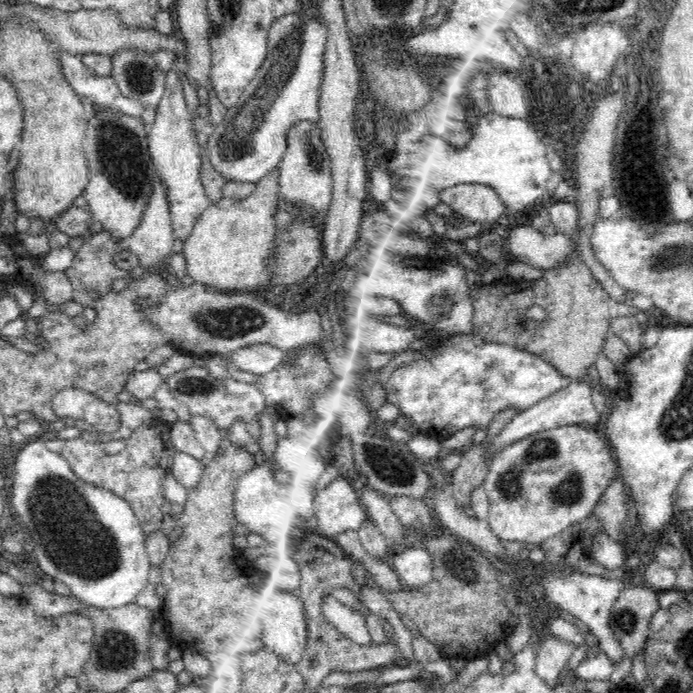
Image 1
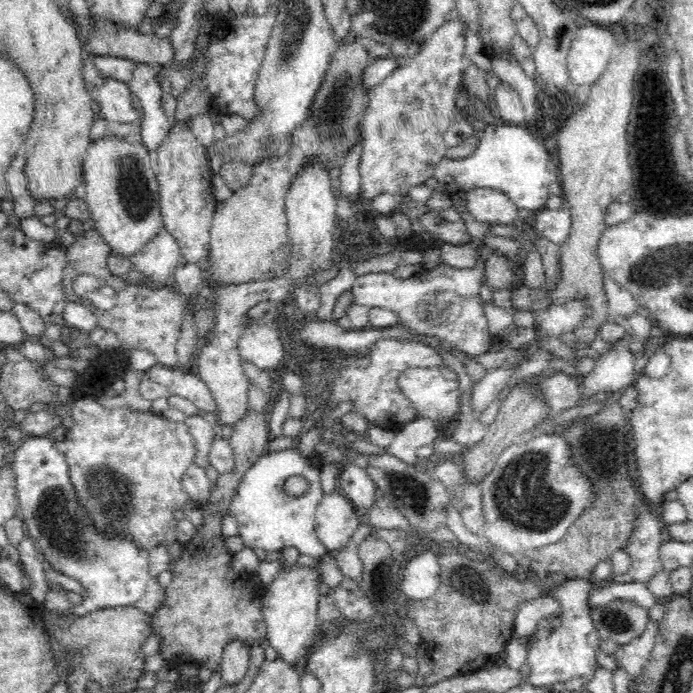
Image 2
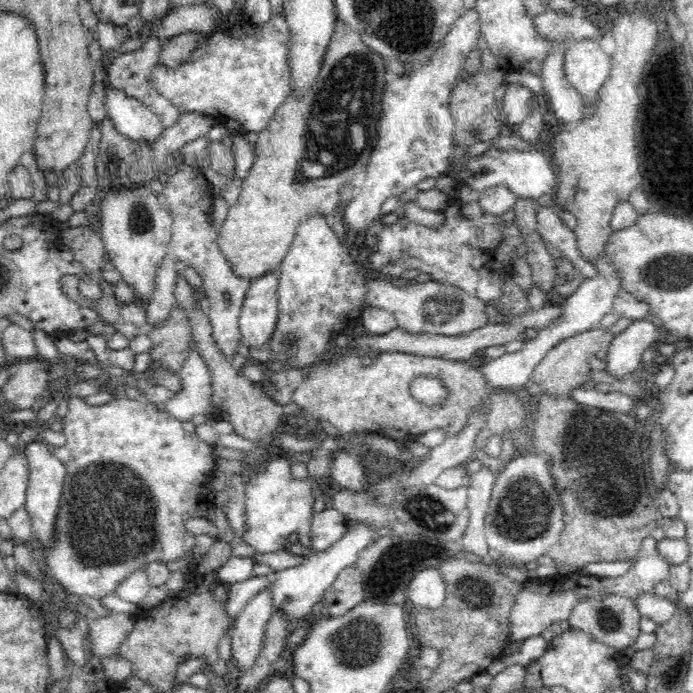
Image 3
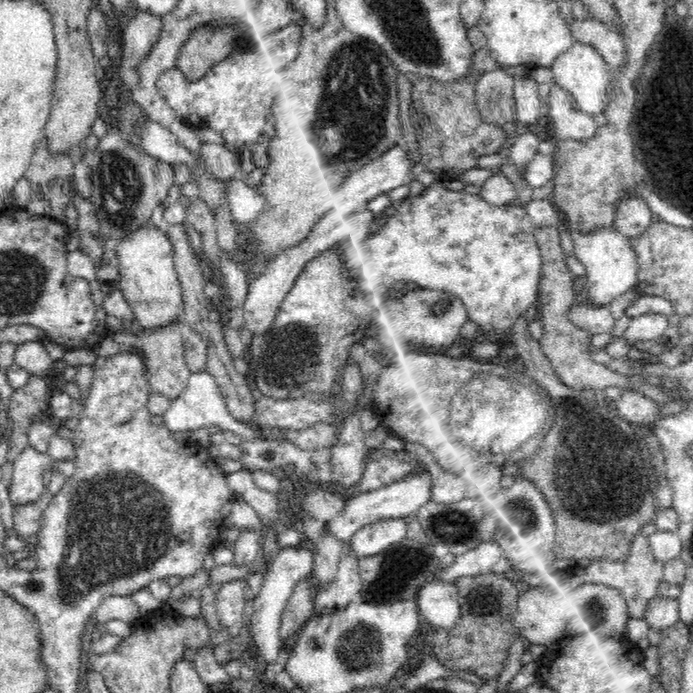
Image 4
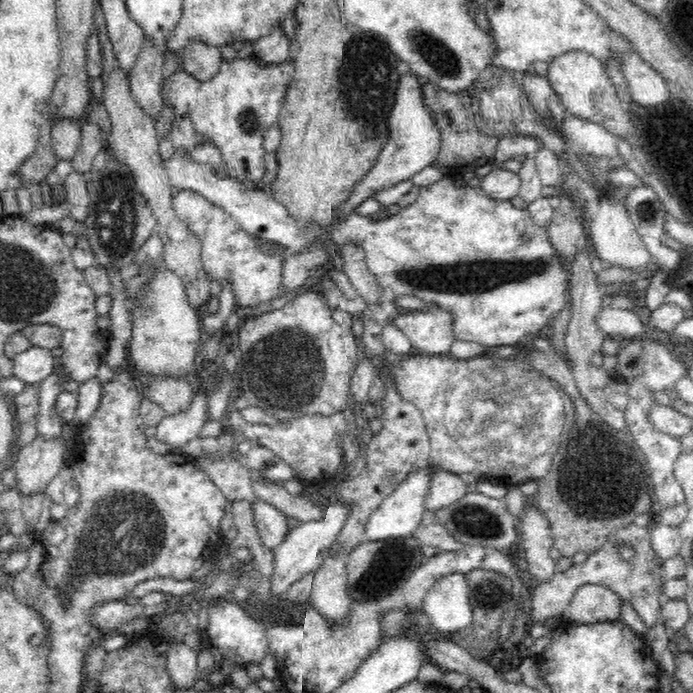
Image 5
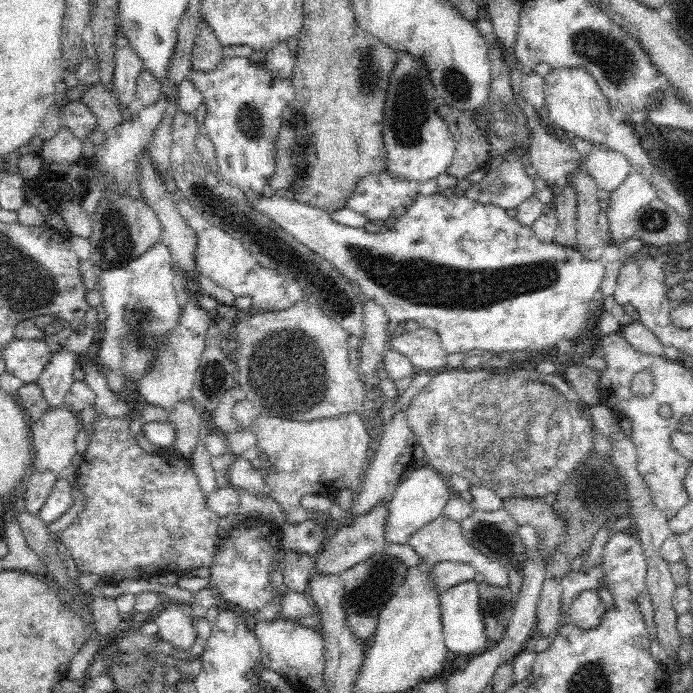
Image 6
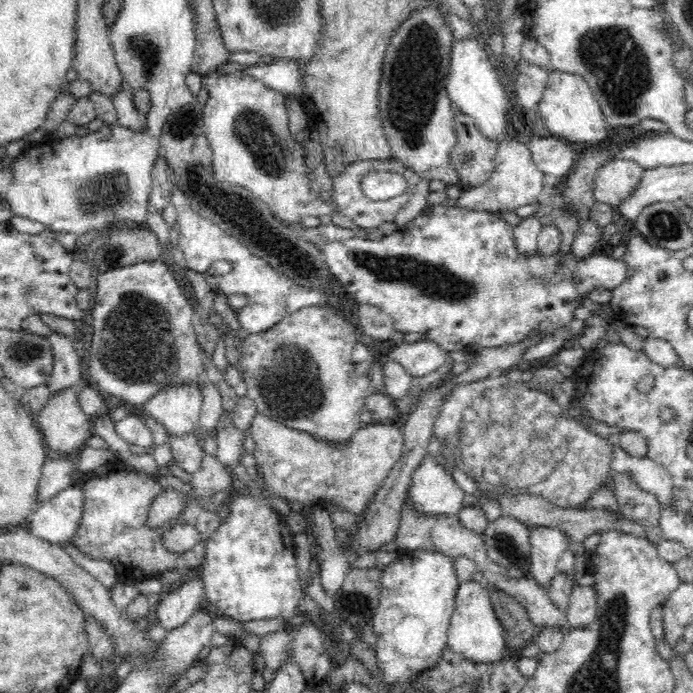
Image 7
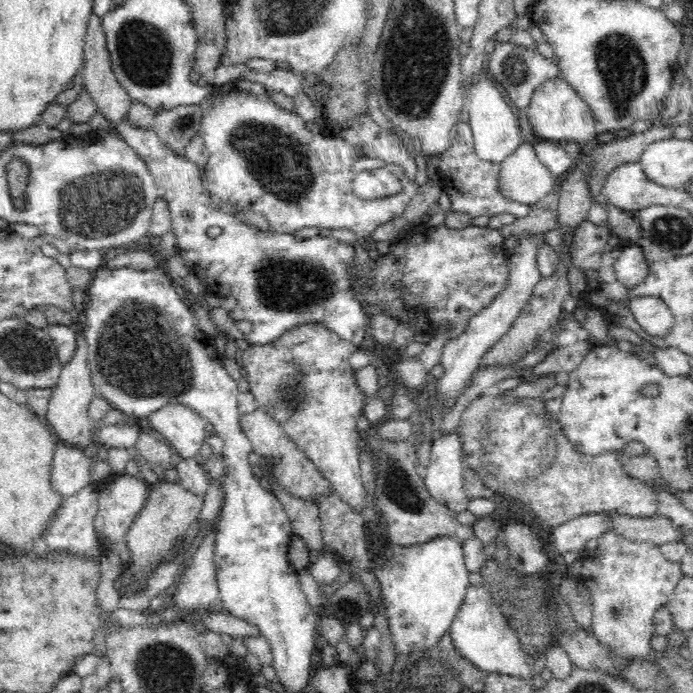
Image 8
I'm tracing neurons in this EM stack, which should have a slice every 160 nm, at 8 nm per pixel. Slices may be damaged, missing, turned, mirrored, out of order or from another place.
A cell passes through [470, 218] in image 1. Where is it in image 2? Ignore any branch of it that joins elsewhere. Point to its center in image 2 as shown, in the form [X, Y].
[493, 207]

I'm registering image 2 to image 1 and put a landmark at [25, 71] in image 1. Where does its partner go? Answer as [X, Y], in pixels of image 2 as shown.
[26, 68]

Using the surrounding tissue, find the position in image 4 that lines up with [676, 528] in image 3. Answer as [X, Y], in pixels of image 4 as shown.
[674, 524]

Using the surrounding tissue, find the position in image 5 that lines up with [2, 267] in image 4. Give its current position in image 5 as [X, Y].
[0, 271]

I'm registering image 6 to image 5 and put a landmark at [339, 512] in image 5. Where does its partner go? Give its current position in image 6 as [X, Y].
[339, 520]

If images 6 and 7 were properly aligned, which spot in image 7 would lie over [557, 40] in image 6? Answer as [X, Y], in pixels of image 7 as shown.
[557, 40]

